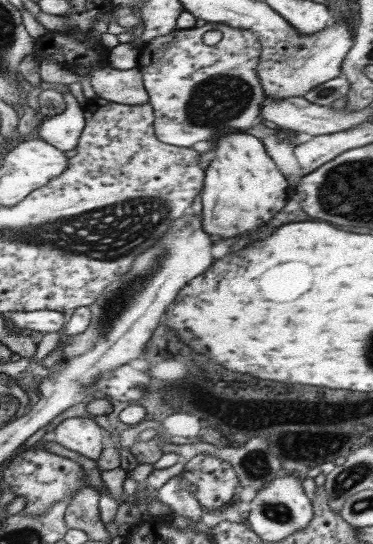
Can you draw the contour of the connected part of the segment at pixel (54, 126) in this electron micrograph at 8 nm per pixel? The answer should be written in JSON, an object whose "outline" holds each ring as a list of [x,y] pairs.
{"outline":[[[70,93],[62,95],[65,100],[64,110],[45,117],[37,126],[37,135],[54,148],[65,151],[77,145],[85,120],[83,109],[76,103],[77,100]]]}

